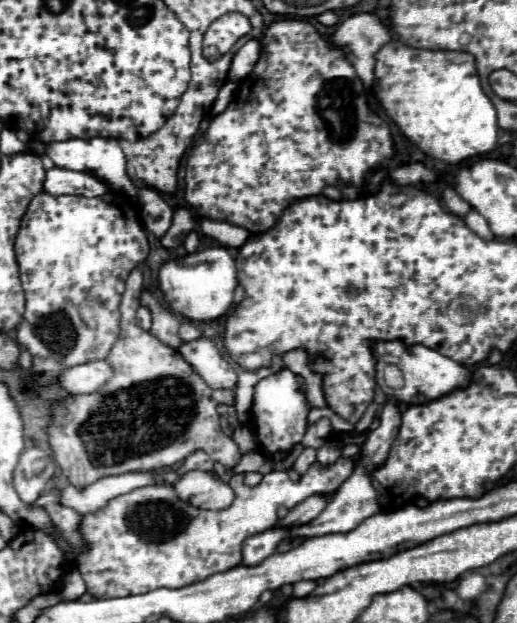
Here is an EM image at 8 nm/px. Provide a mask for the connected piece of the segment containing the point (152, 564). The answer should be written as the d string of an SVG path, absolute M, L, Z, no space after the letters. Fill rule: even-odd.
M338 458L334 464L312 464L304 476L298 480L290 480L290 476L284 470L274 470L264 476L264 480L248 488L244 486L245 473L234 474L230 478L230 484L236 486L236 498L234 502L218 512L212 510L200 510L190 506L184 500L178 500L172 492L172 486L144 486L136 488L124 496L118 496L110 500L104 508L86 514L82 518L80 530L84 534L84 540L88 544L88 550L78 556L76 566L86 582L88 592L94 598L120 598L120 596L132 596L132 594L146 594L156 588L182 588L194 582L200 582L212 574L230 570L242 562L242 544L248 536L260 534L274 526L274 516L280 506L286 506L288 510L296 504L304 502L310 496L334 496L338 488L352 476L356 468L356 460L352 458Z

